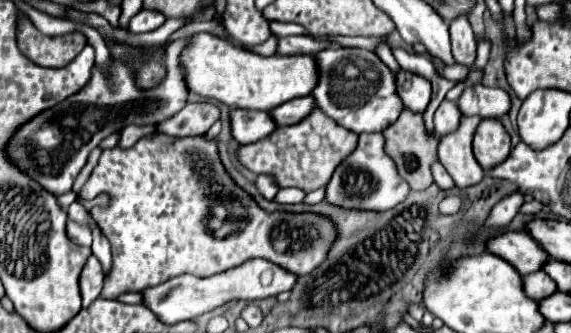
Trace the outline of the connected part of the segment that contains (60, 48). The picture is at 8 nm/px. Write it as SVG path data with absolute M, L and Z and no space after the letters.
M26 16L20 18L18 46L38 66L64 68L82 52L86 44L88 40L78 32L66 36L46 36L36 30Z

